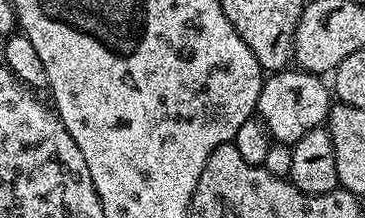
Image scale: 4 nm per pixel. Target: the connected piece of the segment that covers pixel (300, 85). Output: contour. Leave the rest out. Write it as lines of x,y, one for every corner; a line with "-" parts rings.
283,70
267,75
258,89
257,119
270,132
271,141
293,146
308,130
321,128
332,107
332,92
321,75
301,70

